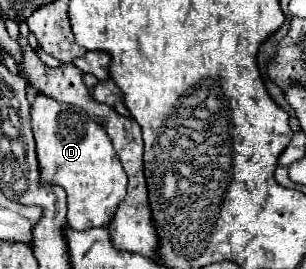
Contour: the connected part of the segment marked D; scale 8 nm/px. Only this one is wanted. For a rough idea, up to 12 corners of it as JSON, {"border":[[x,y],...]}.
{"border":[[37,93],[41,183],[67,193],[67,225],[107,227],[127,175],[81,107]]}

